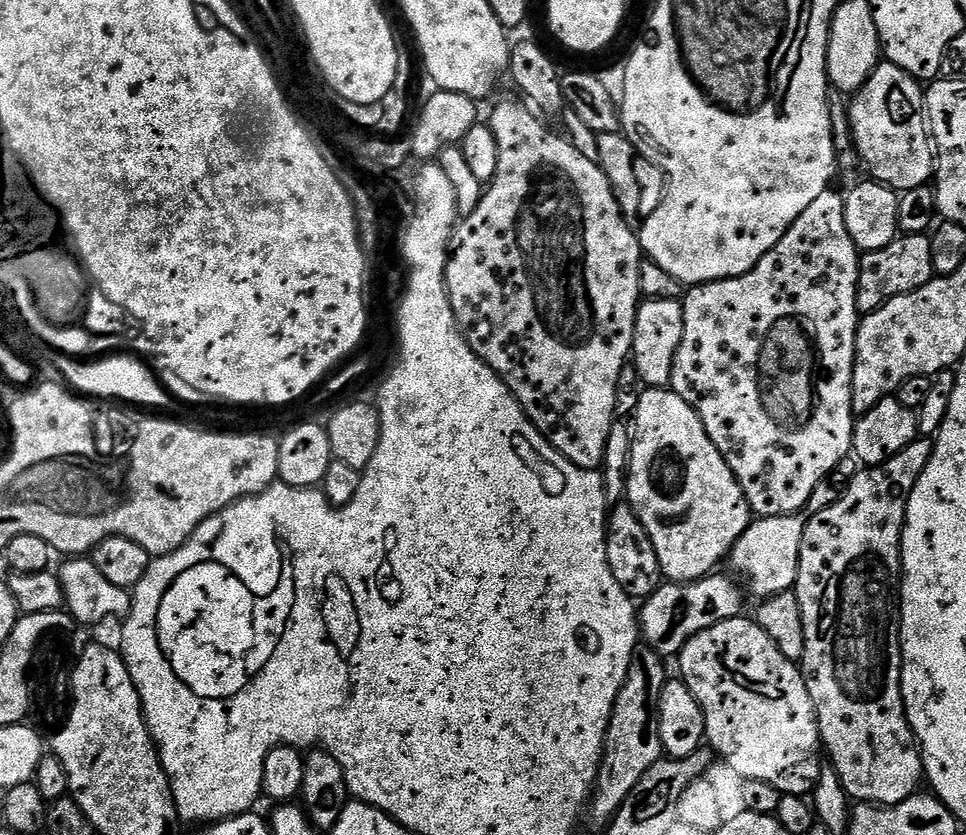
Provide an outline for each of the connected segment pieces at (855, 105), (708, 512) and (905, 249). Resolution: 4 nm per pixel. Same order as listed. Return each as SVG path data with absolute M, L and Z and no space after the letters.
M881 62L859 92L851 97L848 114L859 163L868 167L867 175L876 183L903 194L933 179L934 144L926 123L926 92L921 81L898 66Z
M648 388L641 391L640 401L634 415L634 439L629 458L627 503L638 514L654 550L658 554L660 571L669 581L687 582L701 580L715 573L720 559L732 551L734 542L742 538L754 519L752 507L746 502L742 486L734 478L726 458L710 442L706 426L698 414L677 392L668 388Z
M900 234L890 246L863 253L860 257L860 277L856 308L861 314L874 312L888 300L910 294L926 286L934 278L932 270L932 241L924 234Z

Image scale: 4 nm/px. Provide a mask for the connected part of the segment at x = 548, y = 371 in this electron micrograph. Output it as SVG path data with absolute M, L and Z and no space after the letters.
M500 100L492 108L492 117L486 120L498 142L498 170L496 176L487 185L480 197L480 204L459 221L454 233L455 247L451 249L448 265L444 271L446 290L454 318L460 323L460 330L468 339L468 345L502 378L502 382L514 394L522 406L528 420L552 443L567 460L579 468L599 469L604 462L607 440L610 438L612 424L616 417L616 391L619 375L629 363L634 338L634 322L642 297L640 294L640 265L642 249L640 237L624 221L625 209L616 200L615 191L607 180L607 174L591 155L579 152L568 140L548 132L548 128L539 120L541 117L527 103L516 100Z

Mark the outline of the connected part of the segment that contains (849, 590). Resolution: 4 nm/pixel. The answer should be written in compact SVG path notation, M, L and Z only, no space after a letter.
M917 438L906 450L894 454L885 464L873 468L864 466L860 473L841 491L838 502L834 506L826 506L826 510L811 513L807 517L802 534L802 550L798 562L798 578L796 579L795 594L798 606L802 606L802 626L806 634L806 650L802 661L802 671L806 690L810 690L810 698L814 702L816 721L820 727L820 743L826 749L827 759L840 775L842 786L849 798L856 802L875 804L877 806L891 806L900 804L904 800L917 795L916 788L925 779L924 757L920 755L920 745L916 742L916 735L912 732L910 722L904 713L904 699L900 685L900 671L904 659L900 653L900 581L902 579L902 565L900 563L900 539L904 533L904 519L908 513L908 499L926 466L932 457L933 441L928 438Z

